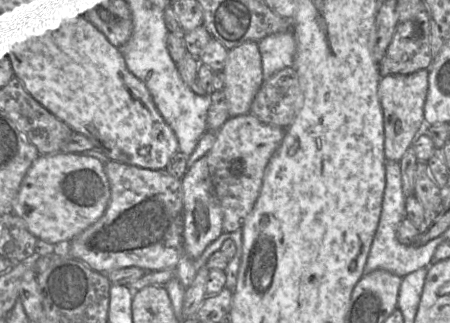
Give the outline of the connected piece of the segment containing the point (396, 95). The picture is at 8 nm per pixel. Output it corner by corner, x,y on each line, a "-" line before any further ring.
429,70
410,74
389,74
380,79
378,95
383,111
384,154
386,159
400,161
416,136
427,133
424,127
424,105
428,92

